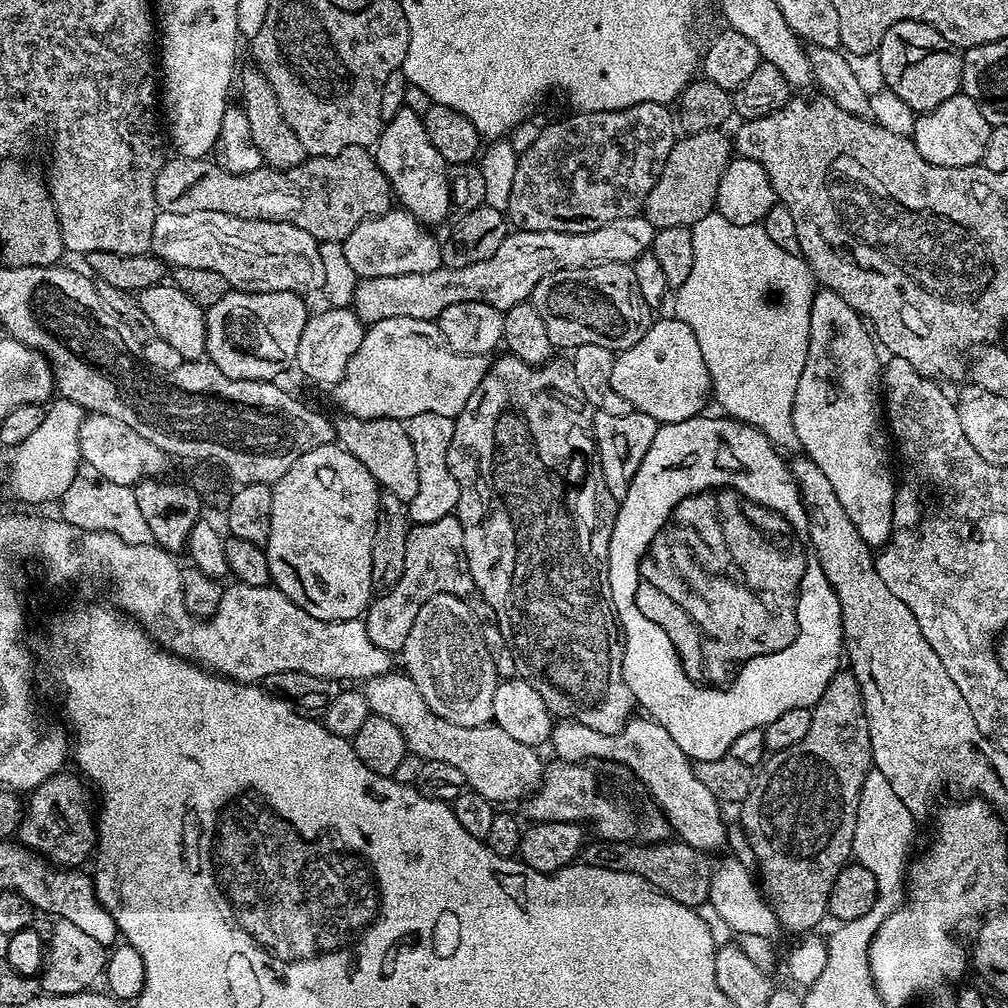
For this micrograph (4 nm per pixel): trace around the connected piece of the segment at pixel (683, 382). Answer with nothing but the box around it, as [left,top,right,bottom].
[610,318,712,425]

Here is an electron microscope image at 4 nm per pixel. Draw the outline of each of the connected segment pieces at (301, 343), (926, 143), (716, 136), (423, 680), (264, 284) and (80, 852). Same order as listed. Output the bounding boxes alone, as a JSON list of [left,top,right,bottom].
[[294,306,366,386],[910,94,992,168],[642,128,734,229],[402,594,498,726],[150,210,325,294],[18,770,96,870]]

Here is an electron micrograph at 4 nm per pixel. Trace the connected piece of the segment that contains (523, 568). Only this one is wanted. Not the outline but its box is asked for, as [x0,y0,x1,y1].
[448,354,634,736]

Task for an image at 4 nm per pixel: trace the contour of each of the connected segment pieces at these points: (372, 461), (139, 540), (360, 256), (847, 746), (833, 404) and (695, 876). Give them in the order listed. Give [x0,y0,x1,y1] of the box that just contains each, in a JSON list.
[[334,414,418,506],[58,463,153,545],[343,210,442,278],[739,670,872,933],[792,291,897,550],[615,842,714,909]]

